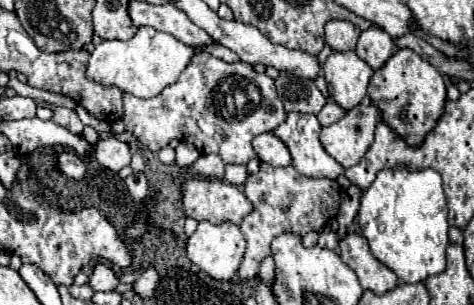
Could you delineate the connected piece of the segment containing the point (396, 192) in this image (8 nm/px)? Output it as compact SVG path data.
M398 165L392 169L382 169L376 175L376 181L364 191L364 197L360 199L358 225L362 229L362 235L370 243L370 251L378 261L382 261L388 269L392 269L402 283L418 283L430 275L442 273L446 267L446 255L444 255L444 249L448 245L446 215L448 215L448 207L442 191L440 173L436 173L434 169L412 171L404 165Z

